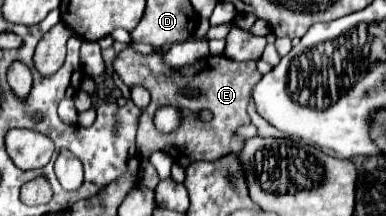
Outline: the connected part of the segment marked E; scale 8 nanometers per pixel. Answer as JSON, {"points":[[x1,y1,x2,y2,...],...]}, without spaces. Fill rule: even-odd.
{"points":[[130,47,122,49,114,59,114,71,122,77,122,81,144,83,152,93,152,103,142,111,140,127,136,135,138,153,148,159,152,151,168,153,176,163,188,167,194,161,216,161,220,157,232,155,240,151,242,139,234,135,234,131,250,123,246,107,250,103,250,91,260,81,260,73,256,61,234,61,226,55,208,55,192,65,184,65,178,69,168,67,162,57,166,49,156,49,150,55,142,55],[158,107,178,107,182,113,182,123,178,129,170,133,162,133,154,127,154,113],[208,109,212,113,210,121,200,121,198,111]]}

